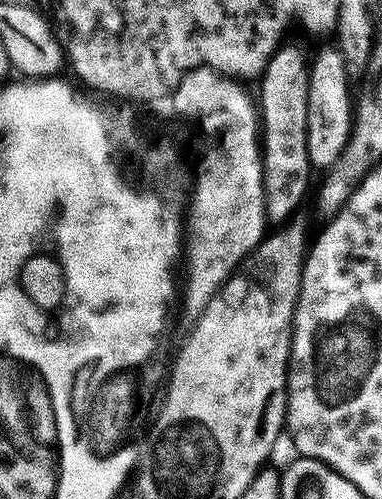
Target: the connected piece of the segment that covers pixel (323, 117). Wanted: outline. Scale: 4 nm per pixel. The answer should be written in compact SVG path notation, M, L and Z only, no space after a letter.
M330 49L312 56L309 68L309 112L307 113L307 153L314 168L332 167L343 153L349 140L351 126L350 72L345 69L345 59L340 51Z

